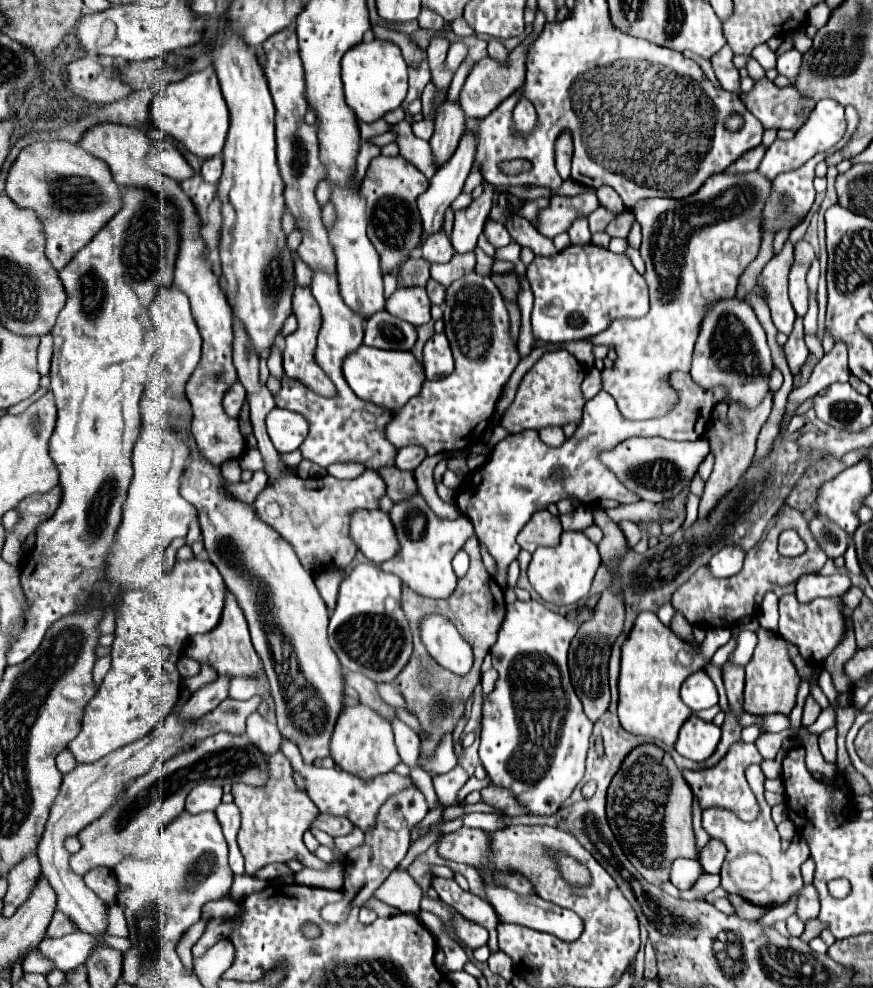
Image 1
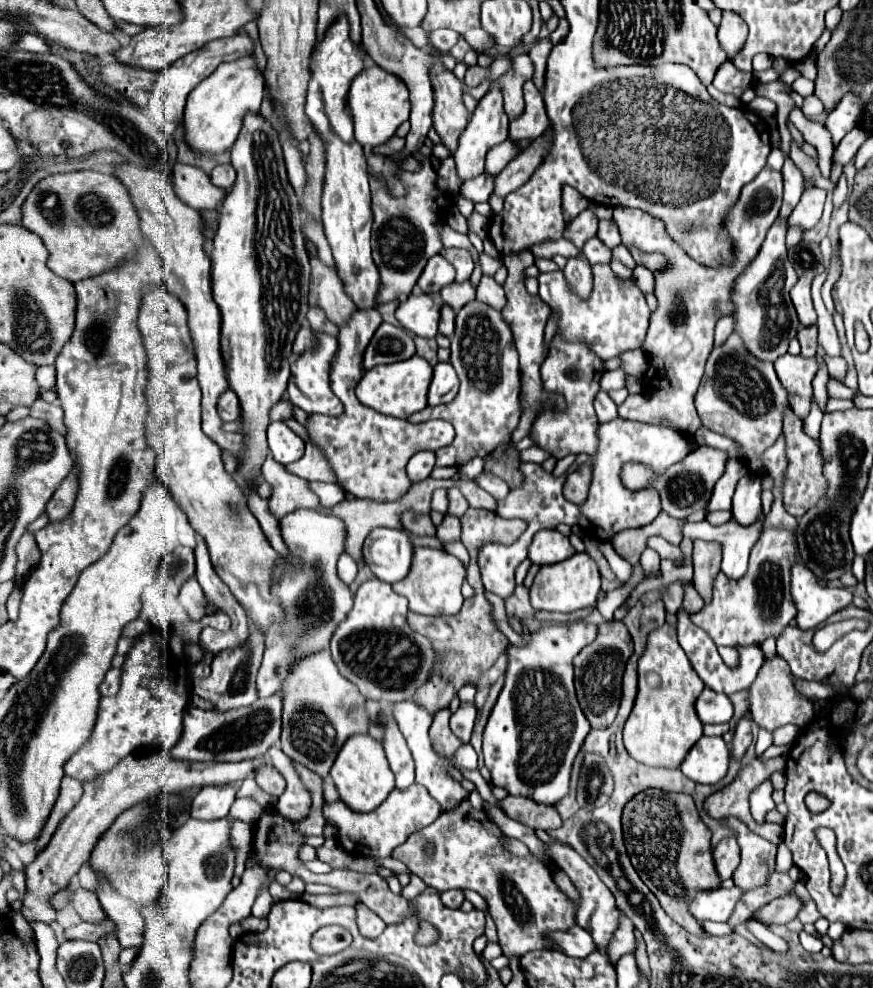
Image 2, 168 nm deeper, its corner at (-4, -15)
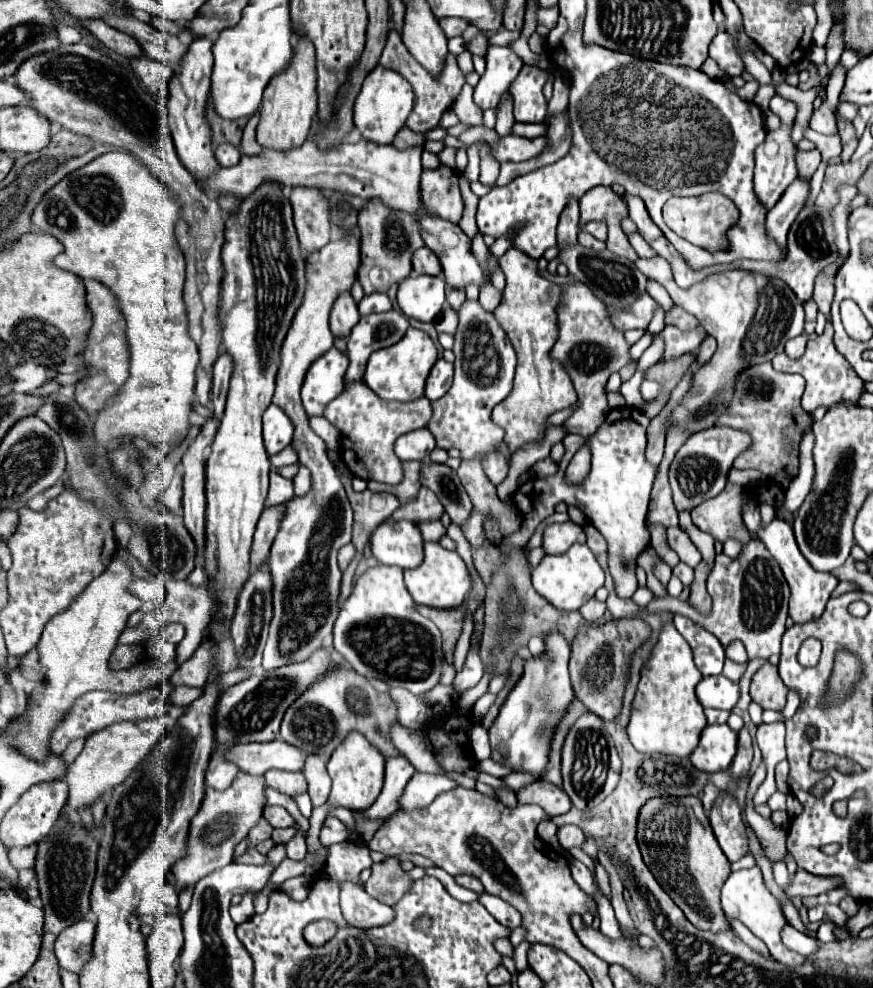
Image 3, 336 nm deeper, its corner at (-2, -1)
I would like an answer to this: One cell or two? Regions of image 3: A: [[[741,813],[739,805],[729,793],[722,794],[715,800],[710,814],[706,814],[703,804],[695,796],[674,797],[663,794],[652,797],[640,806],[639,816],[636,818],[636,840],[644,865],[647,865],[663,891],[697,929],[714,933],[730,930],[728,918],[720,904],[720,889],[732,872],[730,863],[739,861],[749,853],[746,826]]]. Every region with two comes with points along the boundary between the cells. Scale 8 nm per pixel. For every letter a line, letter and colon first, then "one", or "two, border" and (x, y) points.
A: two, border (708, 814), (707, 818), (711, 824), (712, 833), (723, 855), (730, 862)

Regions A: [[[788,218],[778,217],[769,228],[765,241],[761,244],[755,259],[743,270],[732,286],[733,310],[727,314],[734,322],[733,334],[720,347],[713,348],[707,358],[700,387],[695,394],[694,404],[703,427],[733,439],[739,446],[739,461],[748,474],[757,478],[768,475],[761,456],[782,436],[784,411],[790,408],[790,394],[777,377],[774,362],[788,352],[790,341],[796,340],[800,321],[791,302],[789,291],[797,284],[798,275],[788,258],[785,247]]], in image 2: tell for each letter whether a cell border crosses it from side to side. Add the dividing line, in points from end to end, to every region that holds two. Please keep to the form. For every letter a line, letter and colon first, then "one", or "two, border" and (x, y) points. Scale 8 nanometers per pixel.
A: two, border (734, 333), (740, 338), (744, 348), (750, 354), (761, 360), (773, 363)

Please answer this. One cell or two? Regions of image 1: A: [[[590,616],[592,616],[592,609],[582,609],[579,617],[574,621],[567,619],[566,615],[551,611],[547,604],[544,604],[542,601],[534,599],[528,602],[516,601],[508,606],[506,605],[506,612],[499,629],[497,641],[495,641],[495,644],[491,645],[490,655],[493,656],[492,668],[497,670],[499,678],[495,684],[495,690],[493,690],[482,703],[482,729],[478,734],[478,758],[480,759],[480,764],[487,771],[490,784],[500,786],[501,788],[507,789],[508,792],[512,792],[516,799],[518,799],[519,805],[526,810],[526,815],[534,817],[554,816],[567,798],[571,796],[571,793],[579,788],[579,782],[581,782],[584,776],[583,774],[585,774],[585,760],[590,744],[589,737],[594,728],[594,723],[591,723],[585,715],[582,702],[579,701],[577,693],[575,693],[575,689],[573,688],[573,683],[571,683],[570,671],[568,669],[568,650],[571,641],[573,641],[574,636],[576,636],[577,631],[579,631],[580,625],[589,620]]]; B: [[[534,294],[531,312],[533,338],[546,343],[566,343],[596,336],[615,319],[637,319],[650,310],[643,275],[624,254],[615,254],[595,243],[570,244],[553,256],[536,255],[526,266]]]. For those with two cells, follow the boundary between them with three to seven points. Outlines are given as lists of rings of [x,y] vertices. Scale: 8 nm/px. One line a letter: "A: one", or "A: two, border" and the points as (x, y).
A: one
B: one

